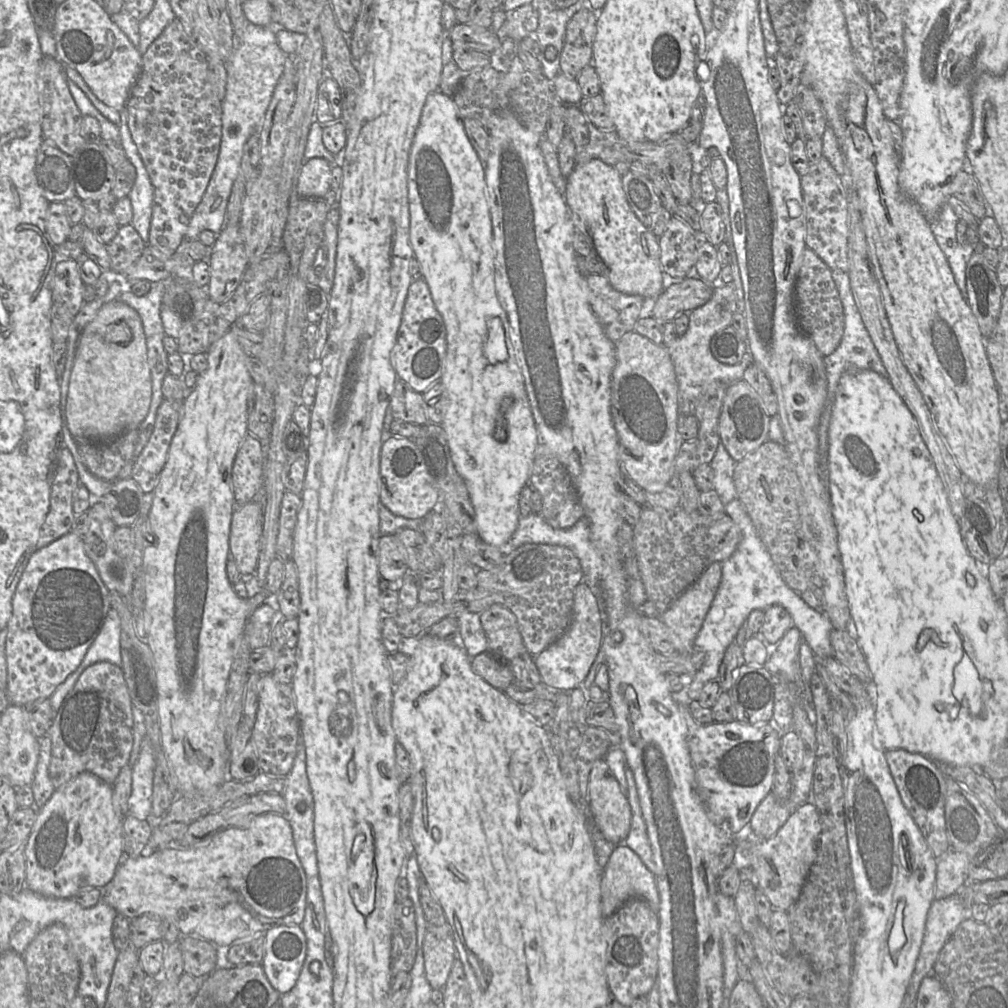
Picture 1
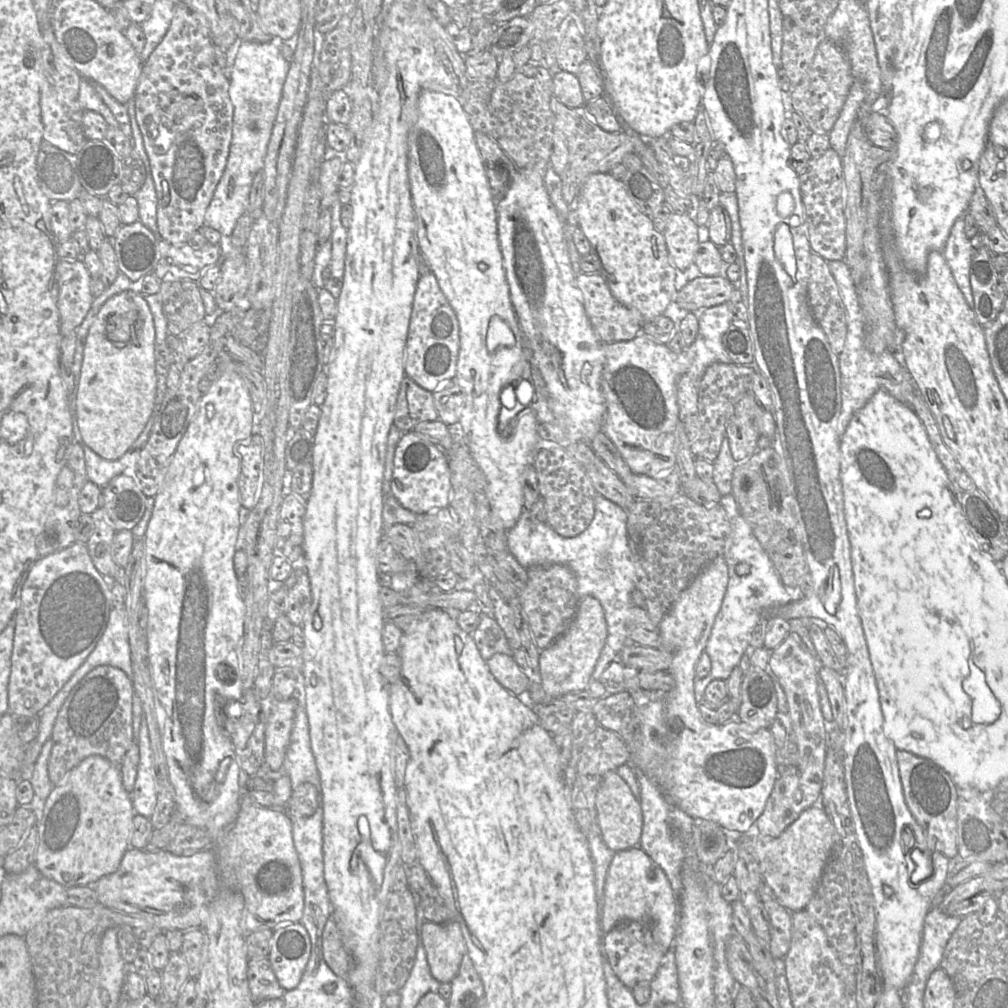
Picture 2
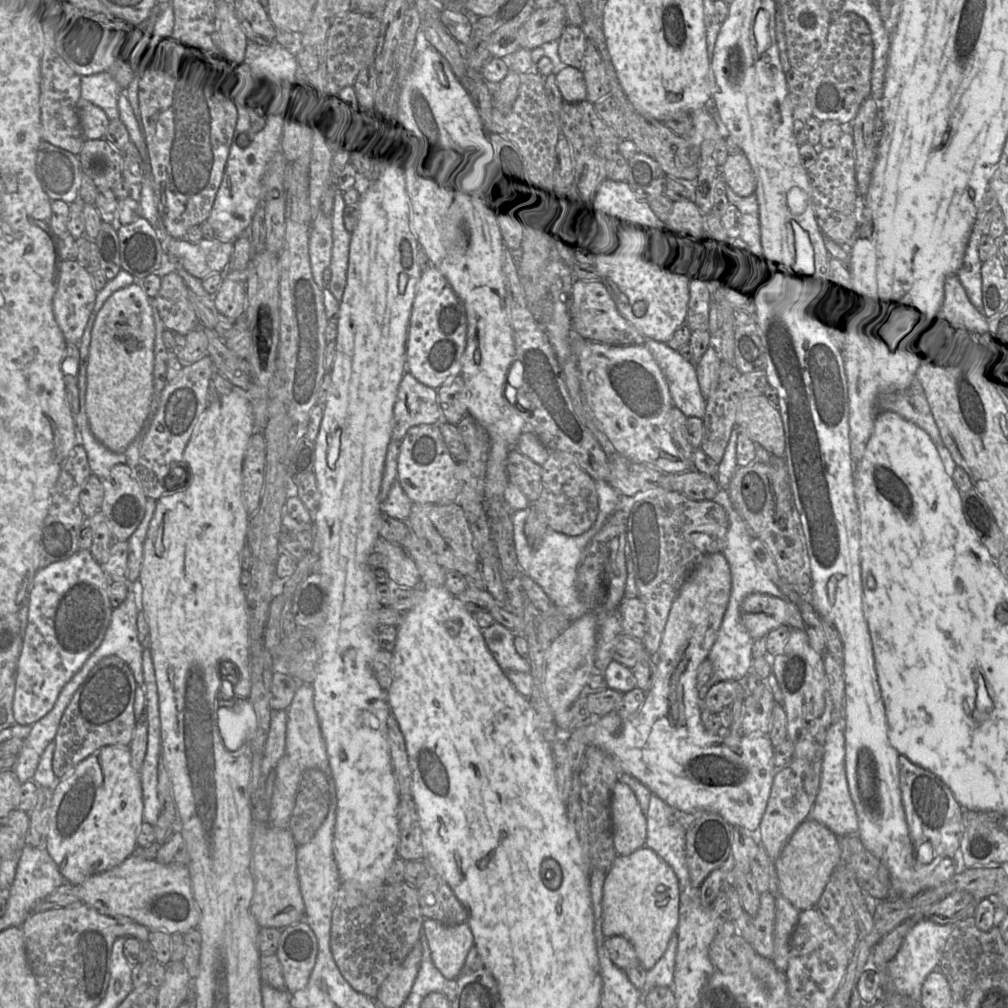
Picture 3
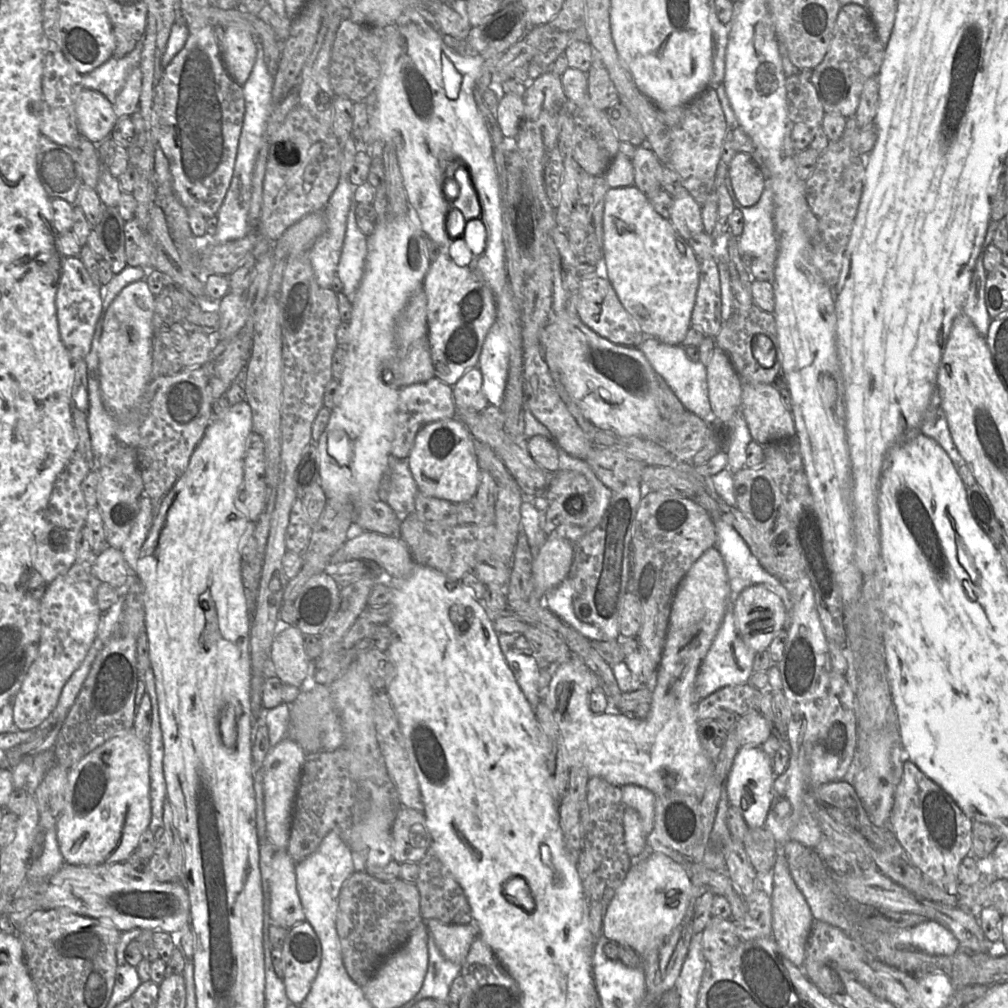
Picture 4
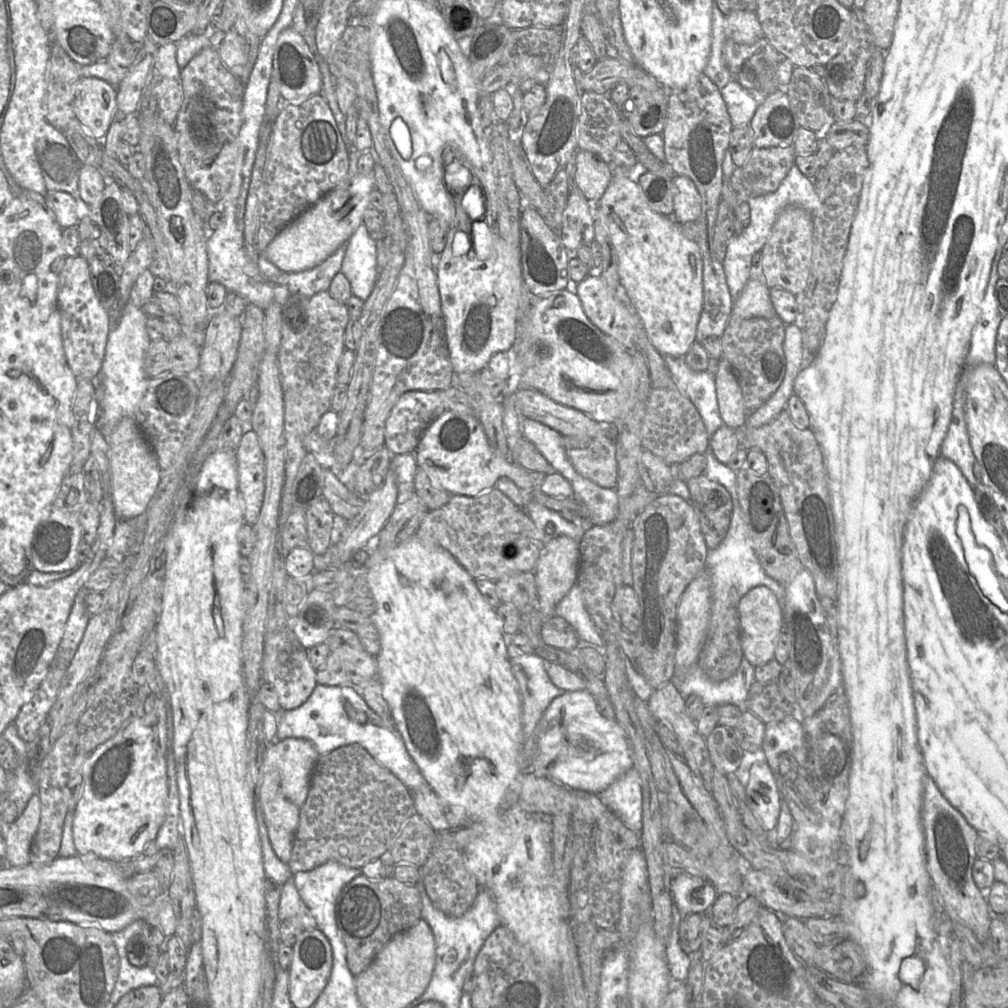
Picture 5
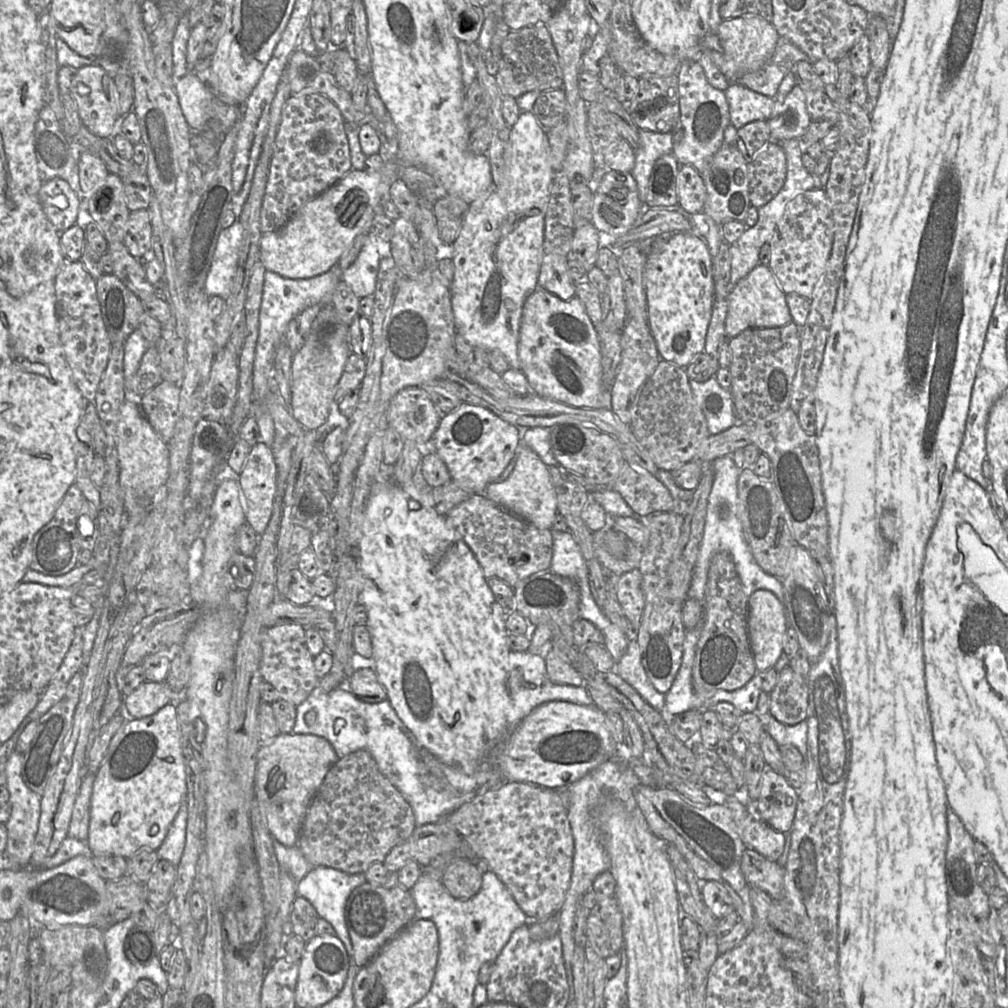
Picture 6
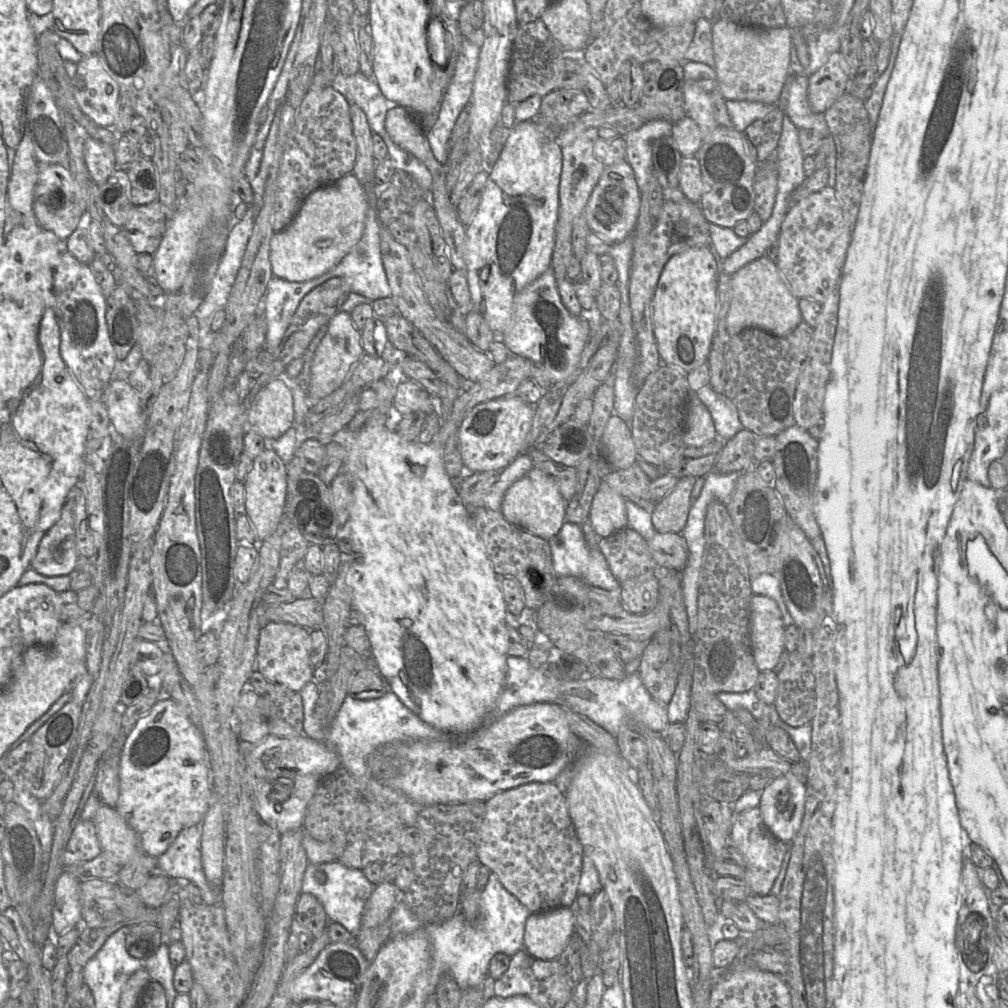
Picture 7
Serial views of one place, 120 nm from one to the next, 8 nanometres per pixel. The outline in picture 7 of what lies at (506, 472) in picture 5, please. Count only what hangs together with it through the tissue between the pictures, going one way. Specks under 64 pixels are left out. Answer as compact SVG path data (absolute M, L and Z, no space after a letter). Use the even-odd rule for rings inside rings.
M515 394L490 399L474 406L465 416L458 430L466 472L503 470L523 453L525 440L534 418L534 406Z

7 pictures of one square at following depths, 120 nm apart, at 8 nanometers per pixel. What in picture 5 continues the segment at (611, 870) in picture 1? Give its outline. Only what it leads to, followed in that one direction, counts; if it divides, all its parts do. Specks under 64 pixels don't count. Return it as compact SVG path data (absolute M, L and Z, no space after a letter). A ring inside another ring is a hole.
M687 873L678 874L671 880L670 892L682 917L691 913L709 913L718 896L710 881Z

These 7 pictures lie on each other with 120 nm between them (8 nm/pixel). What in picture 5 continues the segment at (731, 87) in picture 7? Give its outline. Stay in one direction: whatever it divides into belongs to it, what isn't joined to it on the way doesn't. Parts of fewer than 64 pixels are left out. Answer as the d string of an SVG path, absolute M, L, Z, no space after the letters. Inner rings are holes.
M732 11L726 17L725 33L728 40L740 44L753 44L763 38L761 24L755 12Z

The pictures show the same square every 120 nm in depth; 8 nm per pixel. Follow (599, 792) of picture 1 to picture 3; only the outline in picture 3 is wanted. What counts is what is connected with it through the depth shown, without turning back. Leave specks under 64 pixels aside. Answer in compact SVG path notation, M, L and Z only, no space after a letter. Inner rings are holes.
M615 784L610 803L613 844L617 855L627 856L645 846L647 820L628 785Z

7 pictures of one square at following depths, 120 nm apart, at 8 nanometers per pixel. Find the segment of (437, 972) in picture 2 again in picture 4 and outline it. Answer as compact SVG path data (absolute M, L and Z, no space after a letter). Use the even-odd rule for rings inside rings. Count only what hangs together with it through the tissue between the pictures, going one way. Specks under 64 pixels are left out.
M434 919L425 922L442 955L451 962L463 964L478 937L477 926L474 923L448 925Z

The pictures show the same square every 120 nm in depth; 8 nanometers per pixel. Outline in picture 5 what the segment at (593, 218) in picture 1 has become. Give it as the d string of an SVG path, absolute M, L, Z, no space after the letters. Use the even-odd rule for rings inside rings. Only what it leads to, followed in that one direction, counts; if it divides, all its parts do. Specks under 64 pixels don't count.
M612 176L593 209L616 250L621 286L651 343L663 356L684 358L696 342L703 306L703 262L699 245L682 233L672 217L651 209L636 177Z

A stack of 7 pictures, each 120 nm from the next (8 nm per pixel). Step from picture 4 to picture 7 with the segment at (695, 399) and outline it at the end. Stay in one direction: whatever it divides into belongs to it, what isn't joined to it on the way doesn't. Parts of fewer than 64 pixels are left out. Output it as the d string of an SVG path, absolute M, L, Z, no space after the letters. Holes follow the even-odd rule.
M710 384L697 390L695 394L709 410L717 437L728 441L744 429L734 402L715 392Z

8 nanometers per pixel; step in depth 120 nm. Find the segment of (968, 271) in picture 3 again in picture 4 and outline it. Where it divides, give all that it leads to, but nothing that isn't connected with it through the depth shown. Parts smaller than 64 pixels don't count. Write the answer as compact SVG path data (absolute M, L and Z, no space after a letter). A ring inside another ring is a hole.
M980 255L974 267L962 309L962 312L968 316L978 333L983 337L986 336L991 322L984 297L986 276L987 271L983 266Z

